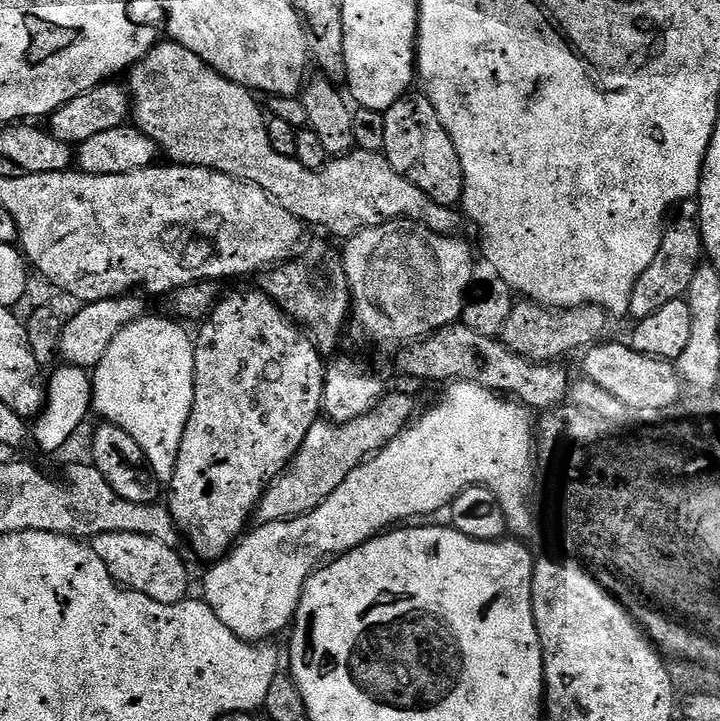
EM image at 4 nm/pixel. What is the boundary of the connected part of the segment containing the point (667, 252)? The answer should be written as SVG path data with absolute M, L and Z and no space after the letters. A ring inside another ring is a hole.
M699 219L680 220L673 228L671 225L664 233L658 254L654 254L654 262L650 262L642 278L634 282L634 294L630 294L630 302L626 306L631 319L650 318L650 314L655 314L662 306L685 299L690 282L694 282L694 274L701 268L704 259L704 239L700 233Z

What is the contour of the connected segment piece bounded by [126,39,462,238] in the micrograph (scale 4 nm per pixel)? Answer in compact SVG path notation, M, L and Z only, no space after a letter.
M173 40L157 42L135 64L127 73L126 87L132 98L131 123L139 132L146 134L146 138L154 141L157 149L169 156L167 159L171 163L182 164L186 168L209 168L250 182L266 190L266 194L270 194L273 200L290 210L290 214L294 214L305 225L325 228L341 238L352 236L364 228L389 224L391 220L412 220L443 236L461 231L462 216L455 207L434 202L434 198L418 190L414 182L402 178L402 174L398 174L398 170L394 170L394 166L390 166L390 162L379 151L353 150L347 156L329 159L328 165L317 172L306 170L306 166L302 166L295 156L278 154L270 147L270 137L266 135L268 120L262 104L256 101L259 99L249 89L238 86L238 82L230 82L230 78L218 74L218 70L202 62L198 54L186 50L186 46L176 44Z

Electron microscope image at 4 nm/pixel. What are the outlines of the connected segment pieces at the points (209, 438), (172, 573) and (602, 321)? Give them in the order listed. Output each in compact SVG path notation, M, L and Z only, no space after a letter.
M255 287L245 292L232 292L228 297L217 299L216 307L208 317L199 325L200 333L194 336L196 349L194 350L194 402L190 410L190 418L186 422L186 430L182 434L182 446L178 450L178 462L174 466L174 474L170 487L166 492L166 507L168 513L174 518L177 529L188 535L192 548L207 562L221 560L232 551L234 545L245 535L250 521L260 503L262 494L272 479L298 454L306 434L310 434L310 426L314 426L321 419L324 407L324 378L326 375L326 360L319 348L316 347L311 336L283 312L272 300Z
M115 532L93 537L90 547L102 558L111 576L121 587L142 593L163 605L176 605L187 599L190 588L188 570L173 545L158 542L148 535Z
M529 300L517 301L511 310L510 318L500 335L501 343L509 345L512 352L532 359L536 363L553 363L562 355L580 348L591 347L603 341L611 317L600 307L584 305L578 308L545 308Z

